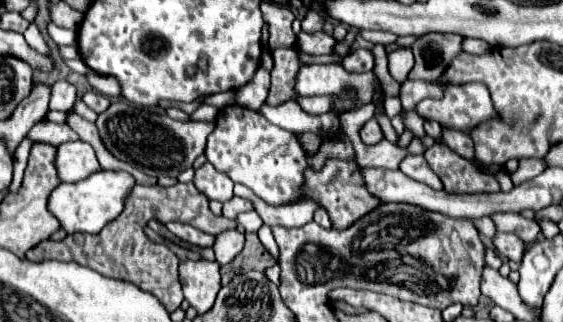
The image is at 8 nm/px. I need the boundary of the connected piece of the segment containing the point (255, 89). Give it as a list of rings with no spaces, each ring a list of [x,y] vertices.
[[[258,68],[258,72],[254,74],[254,80],[236,92],[234,102],[246,108],[258,110],[266,102],[268,88],[270,88],[270,72],[266,68]]]

